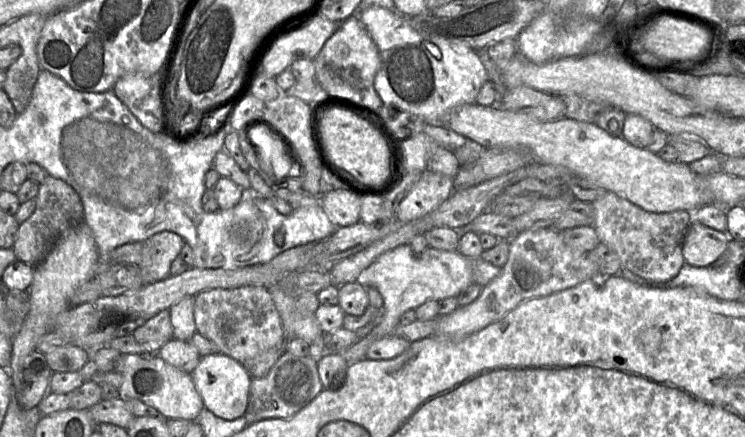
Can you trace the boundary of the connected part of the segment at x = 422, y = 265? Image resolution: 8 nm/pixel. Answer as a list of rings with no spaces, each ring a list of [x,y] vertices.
[[[400,245],[376,258],[358,275],[356,281],[366,288],[376,288],[382,295],[381,321],[370,332],[373,338],[380,339],[393,333],[405,311],[416,309],[429,300],[440,301],[451,296],[457,297],[474,283],[473,265],[472,259],[458,250],[442,251],[428,247],[422,252],[415,252],[409,245]]]

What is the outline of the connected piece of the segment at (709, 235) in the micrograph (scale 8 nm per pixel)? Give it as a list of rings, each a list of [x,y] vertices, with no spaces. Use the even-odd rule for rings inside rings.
[[[692,221],[683,241],[685,262],[696,267],[710,266],[720,258],[729,241],[726,232]]]

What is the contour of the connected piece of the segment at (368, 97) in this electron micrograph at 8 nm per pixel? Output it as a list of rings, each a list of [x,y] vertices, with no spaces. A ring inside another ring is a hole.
[[[351,16],[339,24],[314,59],[314,65],[316,80],[324,92],[349,98],[375,110],[384,105],[374,87],[380,69],[379,51],[359,16]]]

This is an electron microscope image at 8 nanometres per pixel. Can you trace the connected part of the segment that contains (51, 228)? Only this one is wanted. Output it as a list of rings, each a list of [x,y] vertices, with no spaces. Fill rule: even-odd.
[[[50,175],[39,185],[36,208],[32,215],[20,224],[12,249],[17,261],[35,266],[67,230],[85,221],[84,207],[78,193],[63,180]]]

